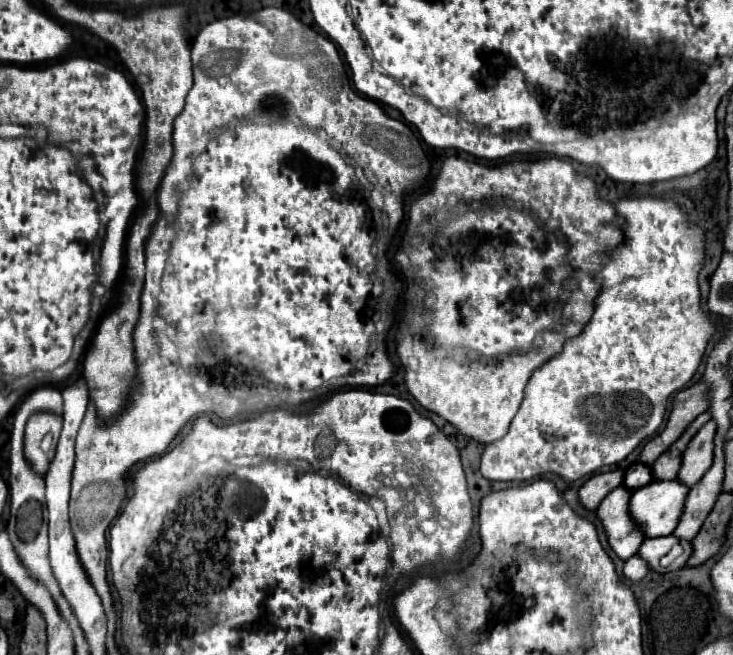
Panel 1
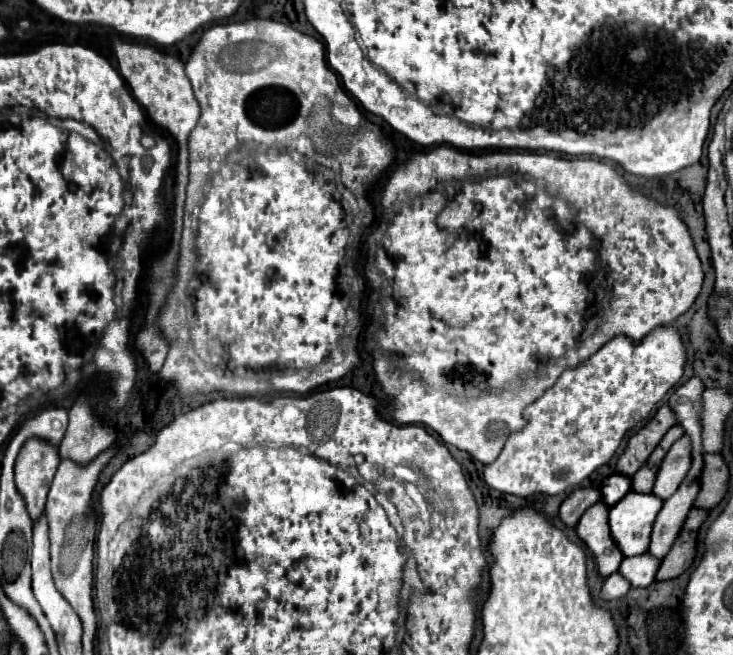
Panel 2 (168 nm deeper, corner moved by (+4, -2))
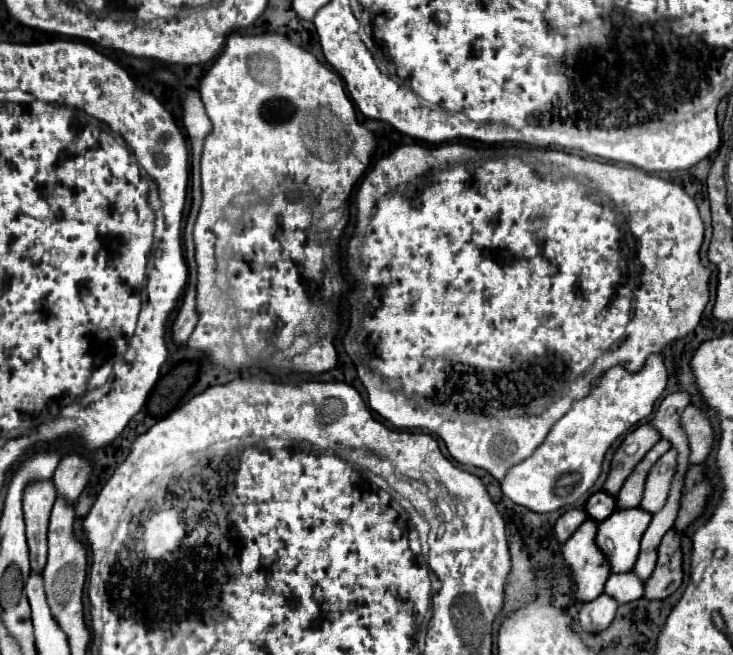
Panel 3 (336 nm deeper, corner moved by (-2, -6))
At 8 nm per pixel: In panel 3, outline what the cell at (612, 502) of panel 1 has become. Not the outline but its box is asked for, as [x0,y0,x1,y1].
[560,520,610,602]

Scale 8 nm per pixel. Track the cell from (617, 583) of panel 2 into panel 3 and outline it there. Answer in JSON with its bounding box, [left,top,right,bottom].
[578,594,618,634]

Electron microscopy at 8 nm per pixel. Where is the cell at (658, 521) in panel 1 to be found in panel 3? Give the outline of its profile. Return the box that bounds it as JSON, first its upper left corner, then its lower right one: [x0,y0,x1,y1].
[596,508,652,574]

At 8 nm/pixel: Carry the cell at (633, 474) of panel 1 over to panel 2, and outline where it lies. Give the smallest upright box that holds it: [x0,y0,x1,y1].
[600,474,630,506]

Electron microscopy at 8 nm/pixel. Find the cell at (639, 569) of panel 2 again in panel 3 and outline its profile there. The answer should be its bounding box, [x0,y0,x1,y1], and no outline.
[604,574,644,604]

